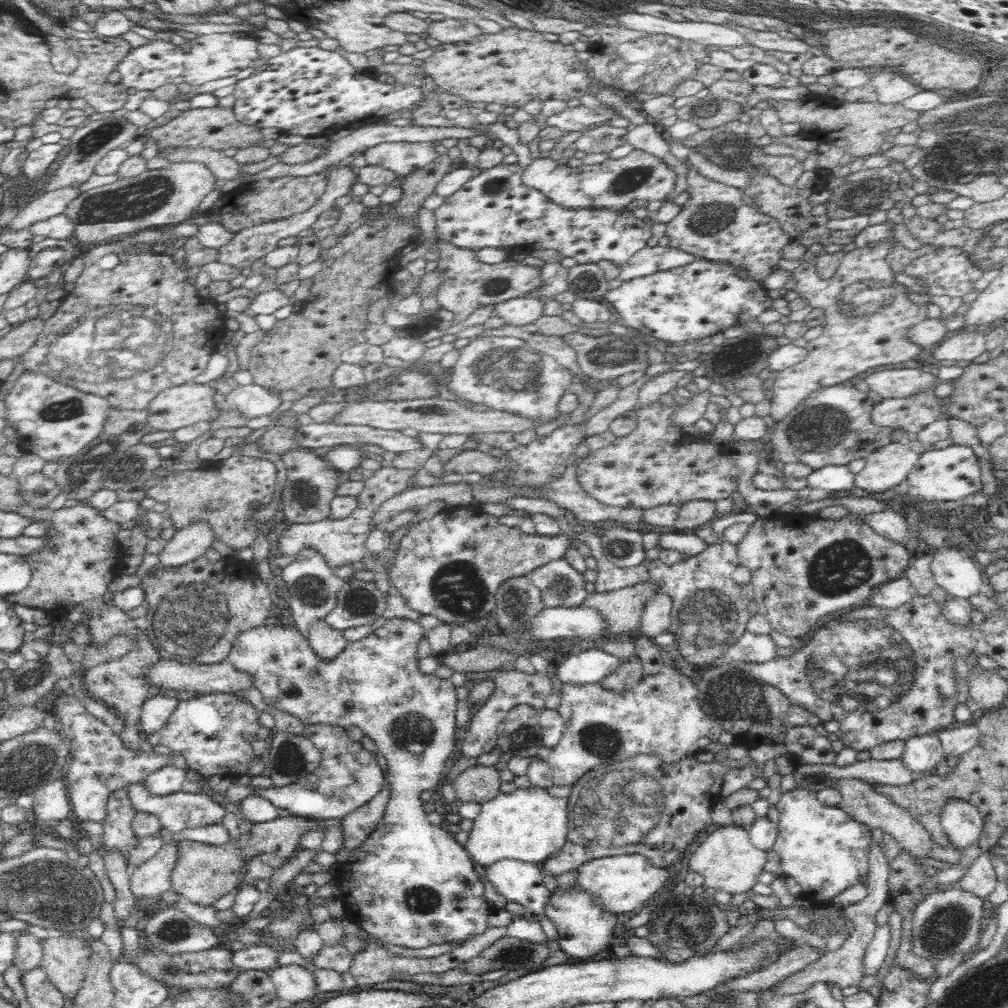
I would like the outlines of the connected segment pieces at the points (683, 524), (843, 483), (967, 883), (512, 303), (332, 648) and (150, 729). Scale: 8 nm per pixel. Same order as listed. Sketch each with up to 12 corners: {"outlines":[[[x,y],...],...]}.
{"outlines":[[[714,501],[685,502],[673,527],[693,532],[716,516]],[[826,465],[807,476],[811,489],[854,490],[847,465]],[[988,854],[975,860],[958,885],[987,900],[996,885]],[[512,298],[494,306],[493,315],[513,326],[533,324],[545,302]],[[328,621],[309,626],[310,647],[318,657],[333,659],[348,641]],[[176,694],[146,699],[137,725],[143,736],[159,733],[176,710]]]}

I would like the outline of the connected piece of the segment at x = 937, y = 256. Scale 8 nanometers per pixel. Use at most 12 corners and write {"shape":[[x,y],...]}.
{"shape":[[960,248],[913,259],[904,273],[926,293],[962,298],[984,272]]}

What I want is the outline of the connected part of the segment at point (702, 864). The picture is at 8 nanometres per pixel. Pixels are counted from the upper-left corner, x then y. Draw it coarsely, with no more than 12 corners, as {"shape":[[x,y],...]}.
{"shape":[[713,827],[688,856],[705,889],[752,891],[767,854],[746,827]]}

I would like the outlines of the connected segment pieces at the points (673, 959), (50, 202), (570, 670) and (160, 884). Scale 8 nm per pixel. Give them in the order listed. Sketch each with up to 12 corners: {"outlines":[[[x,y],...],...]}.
{"outlines":[[[670,892],[646,939],[680,964],[729,931],[712,899]],[[82,184],[35,196],[9,228],[30,229],[65,212]],[[600,647],[559,659],[563,684],[596,684],[620,661]],[[178,842],[130,874],[135,904],[171,890]]]}

